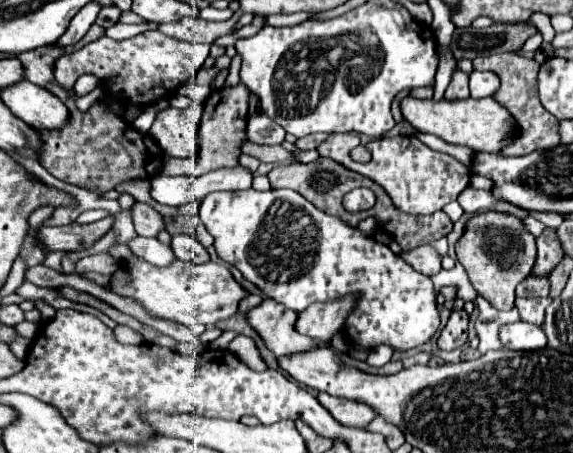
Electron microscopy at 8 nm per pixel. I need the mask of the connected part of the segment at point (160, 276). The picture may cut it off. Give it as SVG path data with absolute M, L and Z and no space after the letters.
M134 257L132 261L124 263L124 269L128 271L132 281L128 287L118 289L116 293L140 301L156 317L184 323L188 327L194 327L196 323L214 325L222 319L232 317L238 311L238 303L250 295L236 283L232 273L218 263L192 265L176 259L170 267L156 267L146 263L144 259Z

